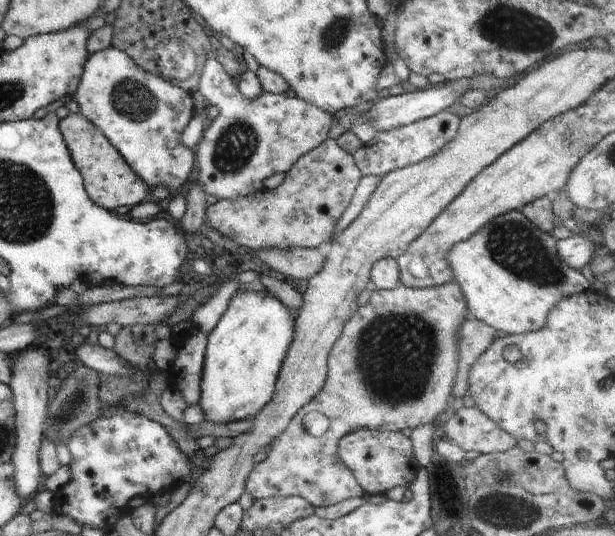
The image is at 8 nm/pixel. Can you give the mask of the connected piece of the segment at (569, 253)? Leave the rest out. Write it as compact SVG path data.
M580 233L556 242L558 257L578 271L582 271L583 267L591 263L591 259L596 255L595 247L596 245L588 241L586 237L582 237Z

